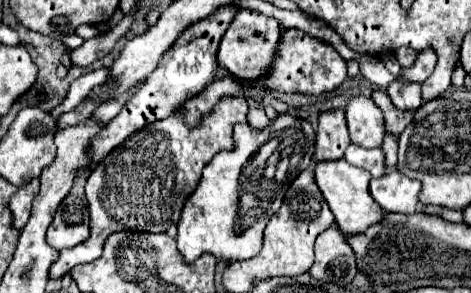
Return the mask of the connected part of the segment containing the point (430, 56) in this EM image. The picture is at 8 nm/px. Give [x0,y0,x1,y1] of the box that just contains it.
[398,49,436,83]

